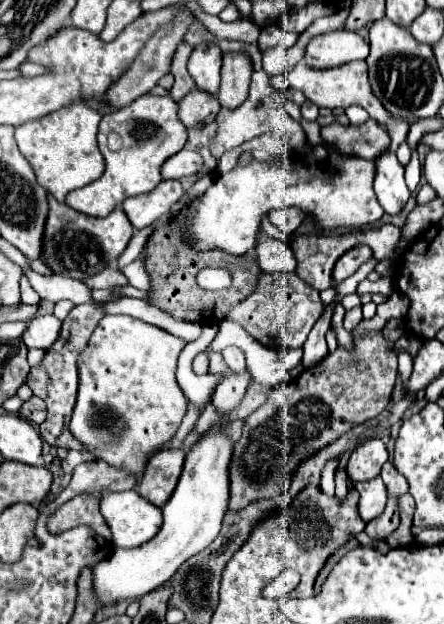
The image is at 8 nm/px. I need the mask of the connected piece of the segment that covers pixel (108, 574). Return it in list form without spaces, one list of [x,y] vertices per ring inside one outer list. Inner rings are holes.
[[[243,372],[243,374],[233,374],[231,378],[223,380],[217,386],[211,404],[217,408],[219,422],[213,424],[187,452],[179,484],[173,496],[163,506],[165,522],[159,534],[153,540],[145,542],[143,546],[131,550],[115,548],[113,554],[101,564],[97,564],[97,568],[93,570],[93,590],[97,594],[99,608],[113,606],[115,602],[125,598],[135,600],[163,586],[189,556],[207,548],[219,534],[229,504],[229,464],[235,446],[235,442],[229,438],[227,432],[231,426],[229,414],[241,404],[247,384],[249,384],[249,374]]]

